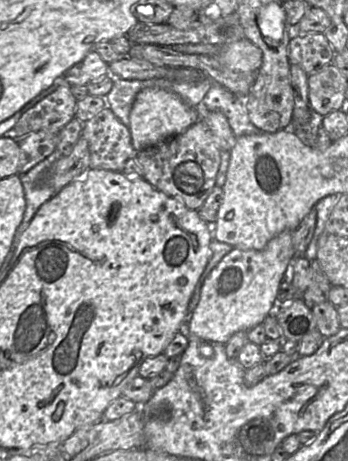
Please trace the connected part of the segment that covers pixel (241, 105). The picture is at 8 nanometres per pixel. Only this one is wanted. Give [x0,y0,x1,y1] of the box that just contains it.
[202,84,266,137]

